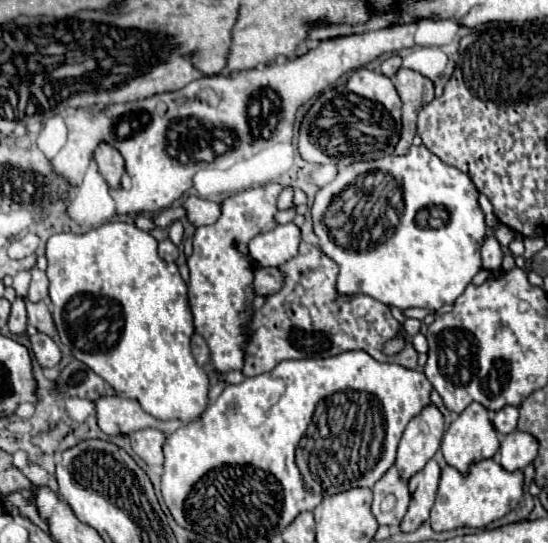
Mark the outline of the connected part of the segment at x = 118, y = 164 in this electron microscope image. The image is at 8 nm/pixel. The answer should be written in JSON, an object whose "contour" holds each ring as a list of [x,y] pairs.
{"contour":[[[99,145],[95,153],[95,163],[99,167],[99,173],[107,181],[107,185],[117,189],[121,185],[121,175],[125,171],[121,153],[117,153],[117,149],[113,149],[111,145]]]}

